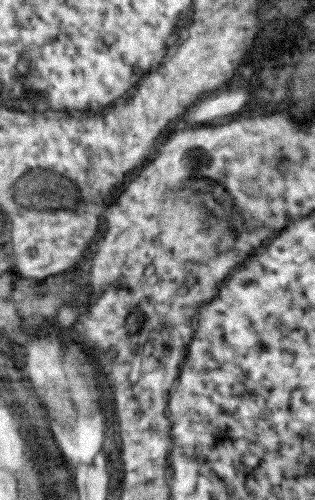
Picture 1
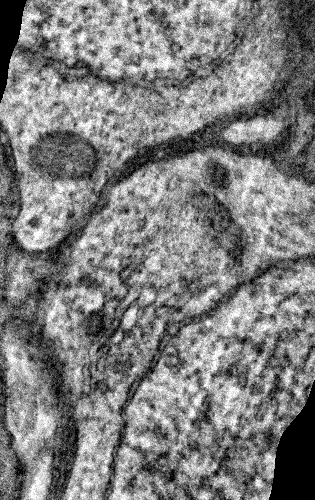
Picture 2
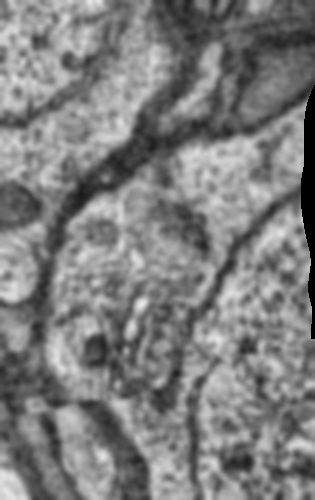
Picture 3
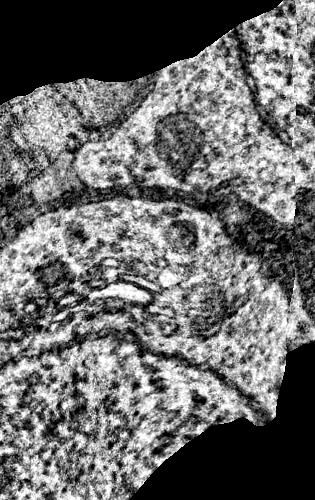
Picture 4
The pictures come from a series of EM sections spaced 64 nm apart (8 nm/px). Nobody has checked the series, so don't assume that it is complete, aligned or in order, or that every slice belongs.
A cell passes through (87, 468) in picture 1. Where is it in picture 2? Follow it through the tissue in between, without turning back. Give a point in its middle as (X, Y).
(34, 497)

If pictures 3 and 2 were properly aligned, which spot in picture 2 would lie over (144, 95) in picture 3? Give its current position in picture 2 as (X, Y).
(228, 102)

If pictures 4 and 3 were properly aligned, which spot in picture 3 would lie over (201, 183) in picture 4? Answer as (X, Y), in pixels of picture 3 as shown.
(55, 196)

